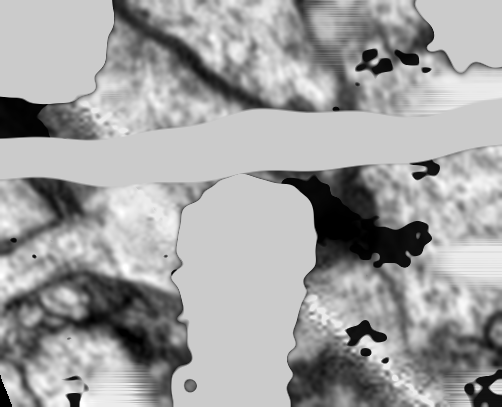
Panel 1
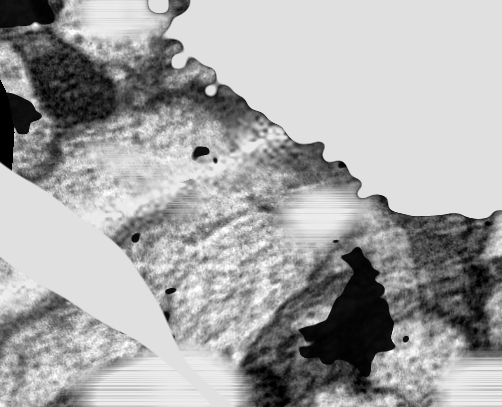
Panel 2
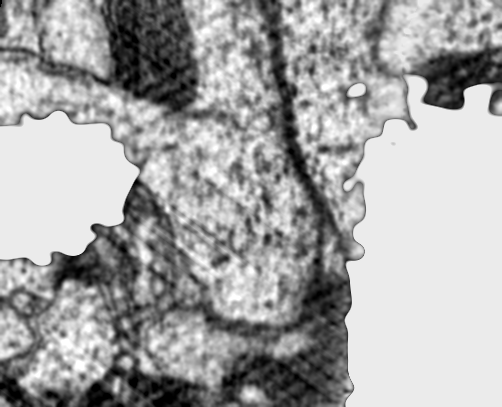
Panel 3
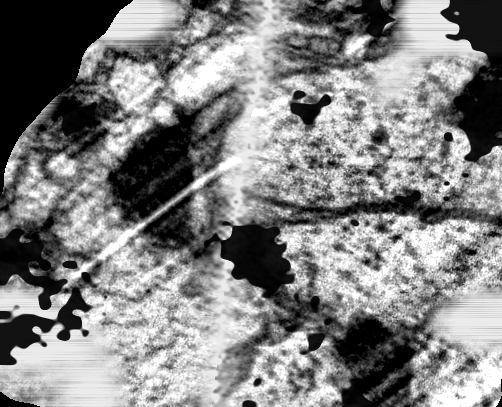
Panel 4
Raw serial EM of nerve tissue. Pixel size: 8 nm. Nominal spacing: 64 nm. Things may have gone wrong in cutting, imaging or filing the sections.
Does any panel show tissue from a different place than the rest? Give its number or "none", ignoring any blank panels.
none

